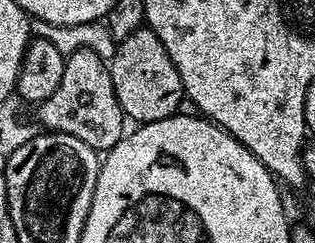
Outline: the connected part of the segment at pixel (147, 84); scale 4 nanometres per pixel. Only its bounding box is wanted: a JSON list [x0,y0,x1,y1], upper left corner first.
[108,25,184,124]

